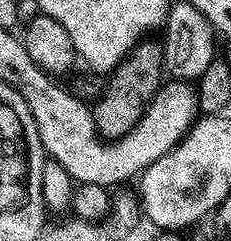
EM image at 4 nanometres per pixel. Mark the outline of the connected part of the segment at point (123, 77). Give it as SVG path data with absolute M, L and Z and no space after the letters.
M150 38L141 41L113 73L113 76L108 80L111 80L108 84L110 90L92 108L92 116L102 138L122 140L138 128L146 114L146 108L151 106L164 83L164 77L162 77L163 60L163 48Z

